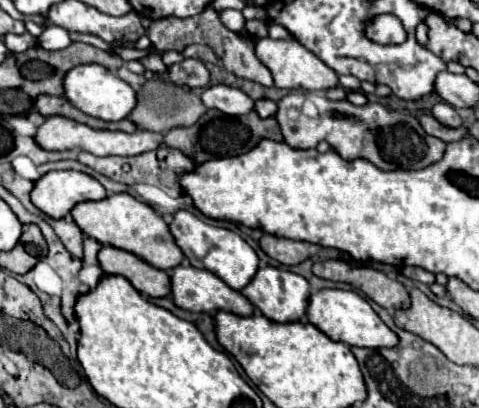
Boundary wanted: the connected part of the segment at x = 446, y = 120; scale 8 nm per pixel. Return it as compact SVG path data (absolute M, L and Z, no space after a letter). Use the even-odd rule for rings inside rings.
M436 103L436 105L432 107L432 115L434 115L436 121L440 121L442 125L446 125L446 127L450 127L450 129L456 129L456 127L462 125L460 115L458 115L456 109L454 109L452 105L448 105L448 103Z

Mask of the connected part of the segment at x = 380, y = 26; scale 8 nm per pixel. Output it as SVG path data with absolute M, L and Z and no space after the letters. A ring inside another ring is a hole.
M394 15L372 17L366 23L364 33L368 39L372 39L374 43L380 43L380 45L400 45L406 41L406 31L404 31L400 19L396 19Z

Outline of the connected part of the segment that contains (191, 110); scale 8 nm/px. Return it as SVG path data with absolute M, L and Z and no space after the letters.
M146 81L138 91L136 91L136 107L132 109L132 113L128 115L128 119L146 131L158 131L158 133L166 133L174 127L190 127L192 123L196 123L200 119L200 115L204 115L206 107L202 105L200 97L194 93L186 93L182 89L176 89L172 85L160 83L160 81Z

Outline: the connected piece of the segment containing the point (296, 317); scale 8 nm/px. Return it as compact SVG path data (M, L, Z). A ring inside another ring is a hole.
M264 267L258 269L252 281L240 291L248 301L258 307L268 319L276 323L290 323L290 321L302 321L306 315L308 307L308 297L310 297L310 287L308 281L302 275L296 275L286 269L276 269L276 267Z

